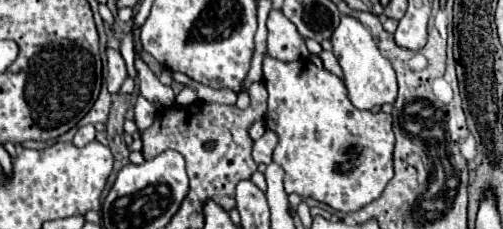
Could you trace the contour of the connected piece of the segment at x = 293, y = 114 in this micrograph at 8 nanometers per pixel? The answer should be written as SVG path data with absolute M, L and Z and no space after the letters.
M265 54L263 78L269 92L265 126L279 136L273 160L285 170L285 192L315 198L339 212L355 212L379 198L393 178L395 136L391 130L391 114L357 110L347 96L345 82L327 70L319 70L309 60L281 62Z

